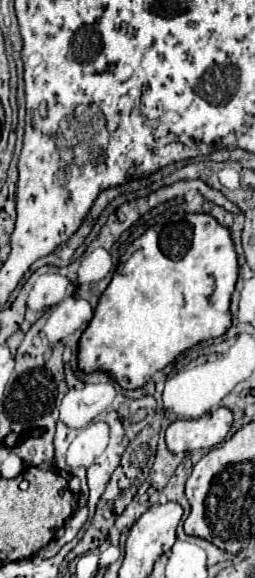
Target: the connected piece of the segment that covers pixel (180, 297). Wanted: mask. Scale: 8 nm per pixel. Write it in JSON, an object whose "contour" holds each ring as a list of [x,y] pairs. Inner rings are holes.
{"contour":[[[187,213],[175,221],[169,221],[165,225],[155,225],[155,227],[149,227],[139,239],[135,239],[129,249],[121,255],[119,263],[117,263],[117,269],[113,273],[113,279],[111,283],[107,285],[107,289],[103,291],[101,299],[99,299],[99,305],[95,309],[95,315],[91,319],[91,323],[87,325],[87,329],[83,331],[81,339],[79,339],[79,355],[77,355],[77,365],[81,371],[85,373],[93,373],[93,371],[105,371],[109,373],[109,377],[113,377],[123,389],[139,389],[143,387],[157,371],[165,369],[177,355],[181,355],[183,351],[195,347],[197,343],[205,341],[205,339],[213,339],[213,337],[219,337],[223,335],[229,327],[231,327],[231,313],[229,313],[229,299],[231,299],[231,293],[235,289],[235,281],[237,281],[237,275],[239,275],[239,265],[237,265],[237,253],[235,253],[235,247],[233,247],[233,241],[231,241],[231,235],[229,235],[229,229],[219,225],[211,215],[205,215],[205,213]]]}

